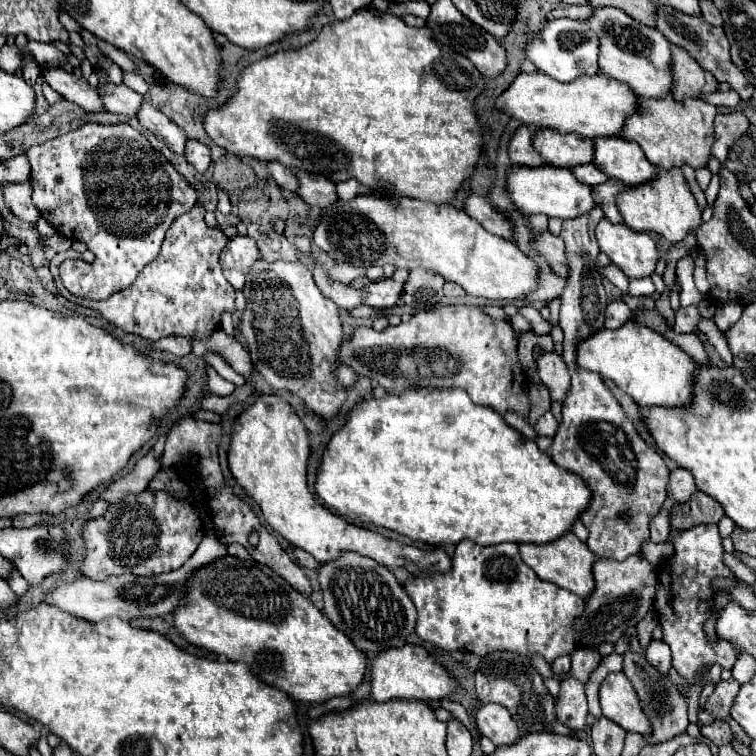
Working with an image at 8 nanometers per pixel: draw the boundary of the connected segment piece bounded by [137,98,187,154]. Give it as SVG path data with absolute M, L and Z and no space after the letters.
M147 98L137 114L137 120L141 122L143 128L147 128L151 134L155 134L155 138L165 142L173 152L185 154L185 142L187 142L185 130L181 130L175 122L171 122L161 110L153 108Z

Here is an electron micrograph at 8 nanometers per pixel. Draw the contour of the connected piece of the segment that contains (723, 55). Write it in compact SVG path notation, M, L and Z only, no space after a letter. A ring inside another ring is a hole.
M657 6L657 8L659 8L657 10L657 30L661 30L671 44L687 50L689 56L693 56L703 70L711 72L717 78L717 82L727 82L735 92L739 92L739 96L743 100L751 98L753 84L749 84L745 74L741 74L741 70L737 70L737 66L733 66L733 62L729 58L729 40L727 40L723 28L711 26L703 18L683 14L683 12L673 10L669 6Z

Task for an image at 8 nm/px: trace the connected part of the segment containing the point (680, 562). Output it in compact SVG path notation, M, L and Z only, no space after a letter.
M717 524L709 526L693 526L689 530L669 530L671 544L675 548L673 556L669 556L665 562L659 564L659 570L663 576L667 576L665 584L655 584L655 602L653 608L659 616L659 624L663 628L663 640L669 644L673 652L673 668L681 678L685 678L687 684L695 684L699 672L705 668L719 664L721 668L733 668L735 664L735 646L731 642L725 642L723 638L715 636L717 640L711 642L705 634L705 622L721 612L721 608L715 606L715 590L711 582L715 578L727 578L733 576L733 572L723 562L723 544L717 530Z

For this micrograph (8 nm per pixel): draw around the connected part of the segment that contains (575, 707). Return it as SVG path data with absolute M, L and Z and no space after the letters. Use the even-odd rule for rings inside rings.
M567 678L561 682L561 694L557 700L557 718L567 724L575 734L585 728L587 718L587 698L585 688L579 680Z

